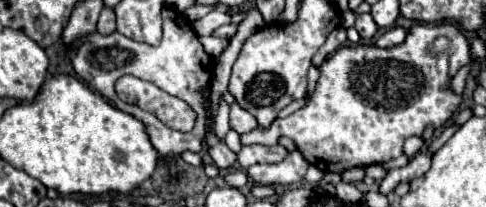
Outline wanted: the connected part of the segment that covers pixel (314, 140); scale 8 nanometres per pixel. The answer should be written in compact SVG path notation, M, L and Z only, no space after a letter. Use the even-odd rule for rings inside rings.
M416 24L410 28L410 36L400 46L380 50L374 44L354 44L342 46L334 54L330 54L324 64L320 66L320 78L310 102L302 108L292 112L282 120L274 120L268 129L256 127L248 134L240 135L243 146L262 144L272 146L278 142L280 136L288 136L294 140L300 154L322 172L344 172L356 166L370 166L370 164L384 164L392 158L402 156L404 140L416 134L422 134L426 126L438 122L446 122L456 112L458 104L462 102L450 90L450 78L470 62L468 40L464 38L462 30L452 24ZM432 36L448 36L450 48L442 54L432 54ZM450 56L456 56L456 68L450 70Z

